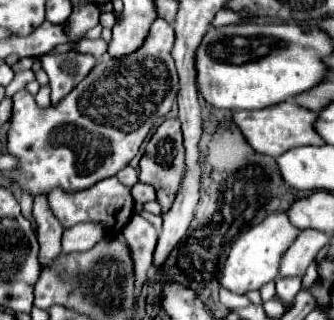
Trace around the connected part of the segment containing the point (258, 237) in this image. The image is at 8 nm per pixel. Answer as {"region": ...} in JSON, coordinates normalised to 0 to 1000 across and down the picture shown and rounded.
{"region":[[[823,663],[811,675],[799,675],[781,700],[757,706],[751,719],[740,719],[692,775],[692,794],[674,819],[674,844],[668,844],[668,900],[704,913],[704,919],[734,919],[746,906],[775,906],[787,888],[823,875],[823,863],[835,856],[835,825],[841,806],[853,794],[853,781],[877,763],[877,750],[889,744],[895,713],[883,713],[865,694],[859,663]]]}

